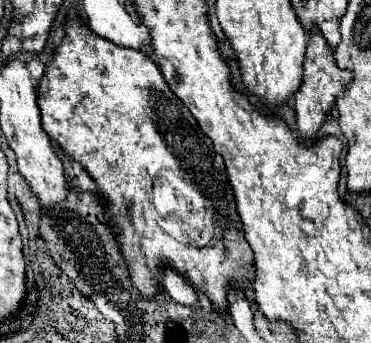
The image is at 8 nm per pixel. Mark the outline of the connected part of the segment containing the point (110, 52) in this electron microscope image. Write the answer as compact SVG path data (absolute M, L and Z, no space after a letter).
M78 17L76 19L70 19L68 23L66 23L66 27L64 27L64 39L62 39L62 43L58 45L58 51L56 51L56 55L54 55L54 59L52 59L52 63L46 67L46 71L44 71L44 75L42 75L42 79L40 79L40 83L38 83L38 87L36 87L36 91L38 91L38 107L40 107L40 113L42 113L42 127L44 127L44 131L48 133L48 137L50 139L54 139L72 159L76 159L76 161L80 161L82 165L84 165L84 169L88 171L88 175L96 181L96 185L100 187L100 193L102 193L102 197L104 197L104 201L106 201L106 211L108 211L108 215L110 215L110 223L114 225L114 227L118 227L120 229L120 233L118 233L118 241L120 241L120 247L122 247L122 251L124 251L124 257L126 257L126 263L128 263L128 269L130 269L130 277L132 277L132 283L134 283L134 287L142 293L142 297L144 299L150 299L152 295L156 295L156 291L160 291L160 275L158 275L158 269L164 265L164 263L168 263L168 265L172 265L178 273L186 273L188 275L188 279L190 279L190 283L194 285L194 289L200 293L200 295L204 295L216 309L220 309L220 311L224 311L226 307L228 307L228 301L226 301L226 289L230 287L230 283L232 281L236 281L236 285L238 285L238 291L242 291L242 293L246 293L248 297L250 297L250 293L248 293L248 283L244 283L244 279L246 281L250 281L250 277L252 277L252 273L254 273L254 267L252 267L252 249L250 249L250 245L246 243L246 239L244 239L244 229L242 229L242 223L240 223L240 217L238 217L238 211L236 211L236 201L234 201L234 193L232 193L232 187L228 185L228 177L226 177L226 167L224 167L224 161L222 161L222 157L220 155L216 155L212 149L212 141L200 131L200 127L198 127L198 123L196 123L196 119L192 117L192 113L186 109L186 105L170 91L170 87L168 87L168 83L164 81L164 77L162 77L162 73L160 73L160 69L156 67L156 63L144 53L144 51L140 51L140 49L130 49L130 47L118 47L118 45L114 45L114 43L110 43L108 39L100 39L100 35L96 35L96 33L92 33Z

